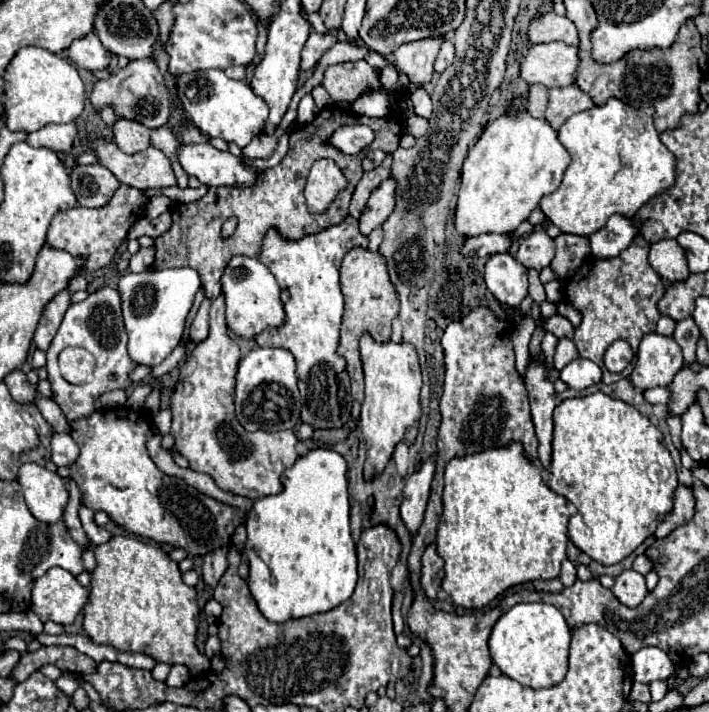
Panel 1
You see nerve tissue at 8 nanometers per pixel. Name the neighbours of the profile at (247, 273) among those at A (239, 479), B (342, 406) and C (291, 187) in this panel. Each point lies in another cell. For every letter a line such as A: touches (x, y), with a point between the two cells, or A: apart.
A: touches (224, 310)
B: touches (269, 270)
C: touches (226, 266)

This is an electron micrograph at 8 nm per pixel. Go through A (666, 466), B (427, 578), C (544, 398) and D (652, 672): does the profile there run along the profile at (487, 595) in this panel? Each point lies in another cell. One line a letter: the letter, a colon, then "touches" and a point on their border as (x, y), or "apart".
A: touches (567, 500)
B: touches (443, 563)
C: touches (540, 467)
D: apart

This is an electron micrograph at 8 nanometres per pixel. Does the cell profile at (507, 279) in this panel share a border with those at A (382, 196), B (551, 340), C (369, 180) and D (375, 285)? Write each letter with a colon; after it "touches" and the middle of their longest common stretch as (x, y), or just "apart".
A: apart
B: apart
C: apart
D: apart

